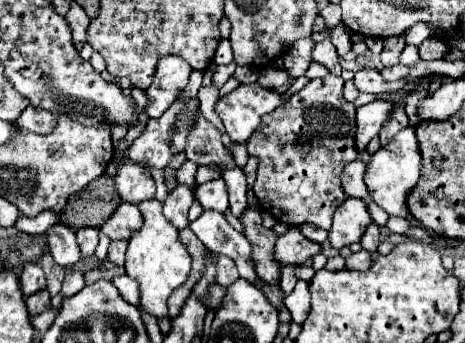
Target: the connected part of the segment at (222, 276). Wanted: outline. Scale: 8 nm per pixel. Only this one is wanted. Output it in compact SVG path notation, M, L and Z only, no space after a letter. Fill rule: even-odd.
M216 254L216 282L224 288L228 288L232 282L236 282L238 276L238 268L234 266L234 262L230 262L230 258L226 256L218 256Z

